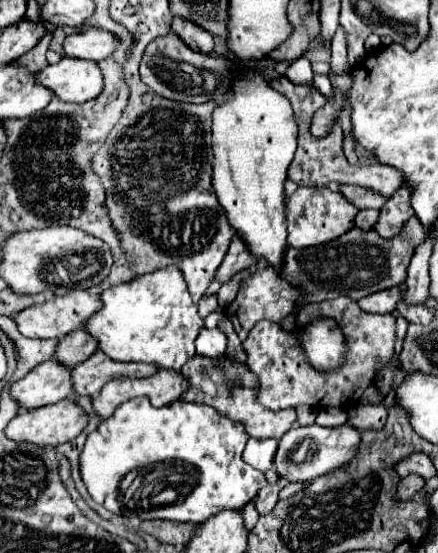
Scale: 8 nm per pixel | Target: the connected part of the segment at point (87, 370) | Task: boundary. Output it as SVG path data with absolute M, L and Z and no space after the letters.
M97 351L87 361L73 367L75 393L95 397L107 381L119 379L119 377L133 377L135 373L137 373L135 363L119 365L119 361L111 361L111 357L103 357L103 353Z

